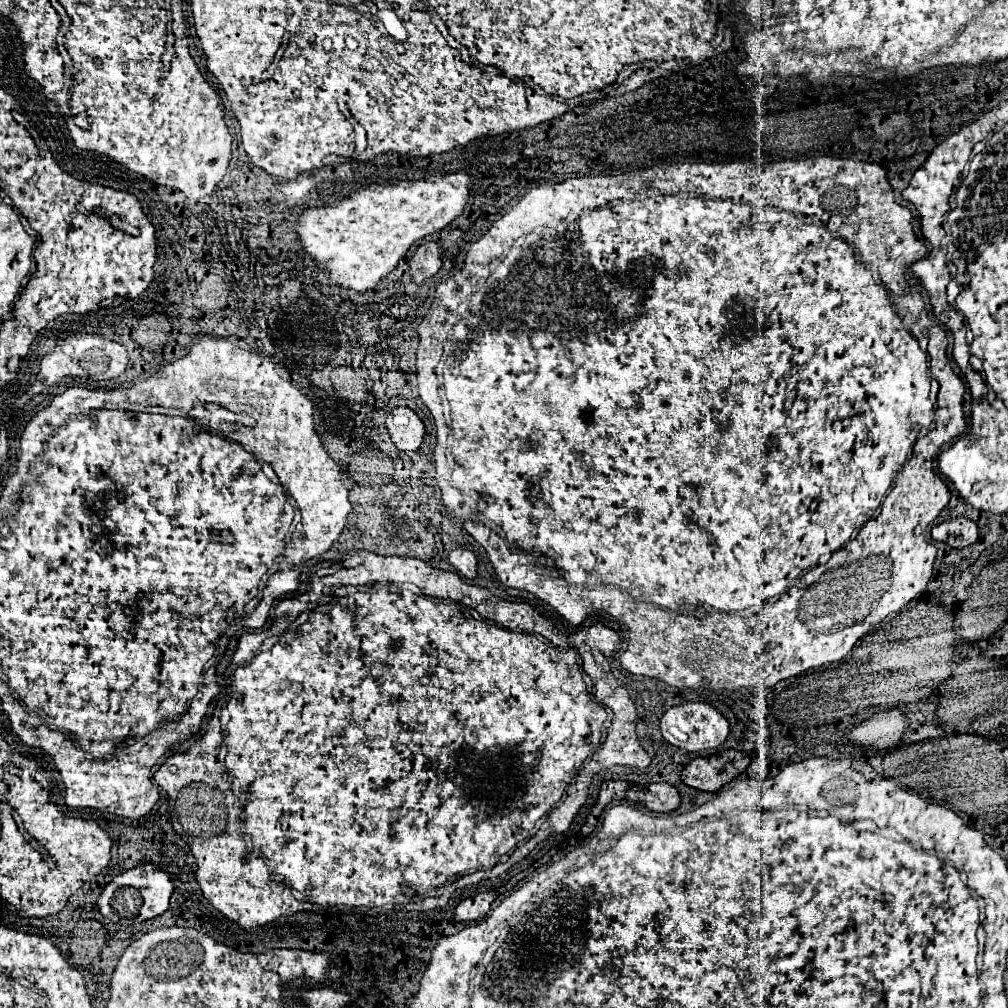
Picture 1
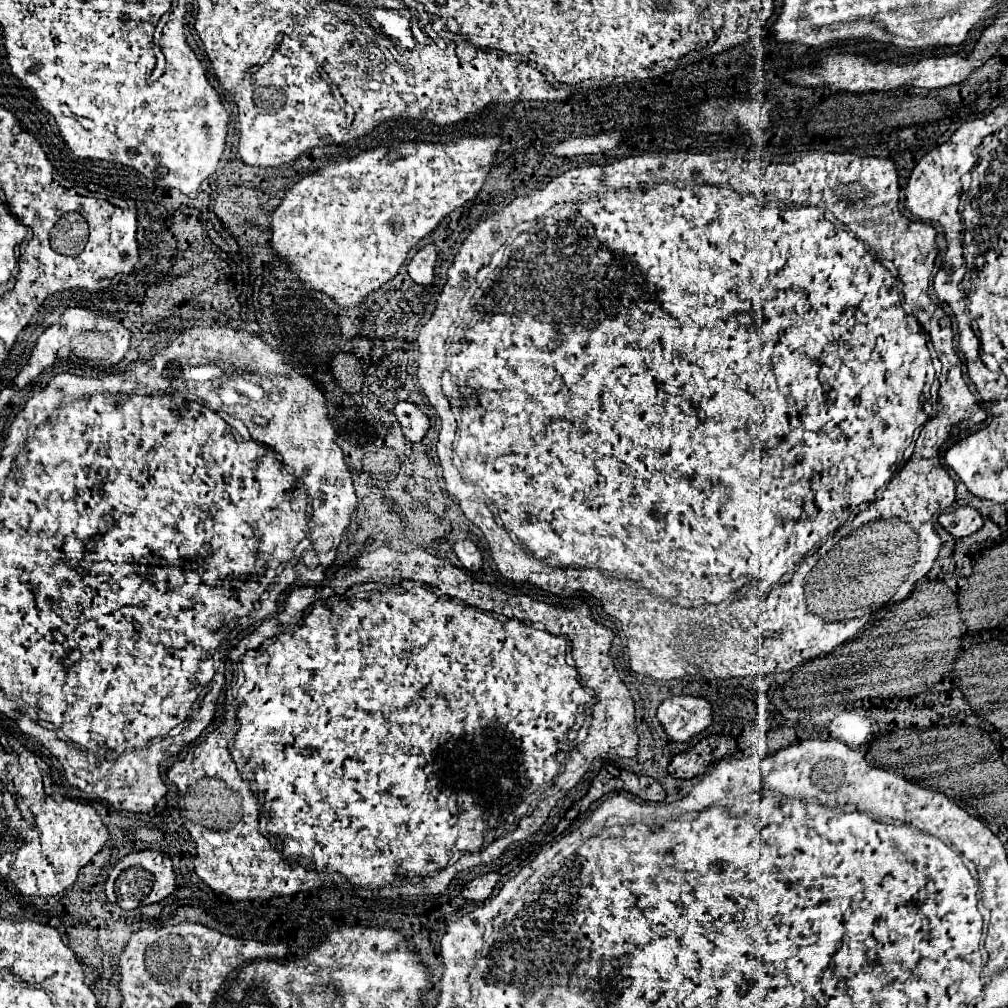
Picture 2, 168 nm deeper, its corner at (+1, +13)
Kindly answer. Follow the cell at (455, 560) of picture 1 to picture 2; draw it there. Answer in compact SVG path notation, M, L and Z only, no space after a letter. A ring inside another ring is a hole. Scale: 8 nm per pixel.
M458 541L454 545L454 553L468 571L478 571L482 567L482 555L472 541Z

